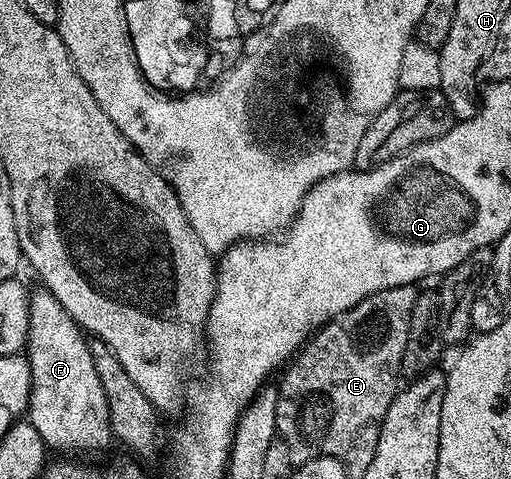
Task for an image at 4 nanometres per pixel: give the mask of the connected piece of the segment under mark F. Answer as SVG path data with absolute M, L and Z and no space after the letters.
M45 288L36 289L31 296L25 357L31 365L29 421L41 432L41 440L48 448L103 450L113 442L109 400L105 400L105 387L93 365L90 341Z

